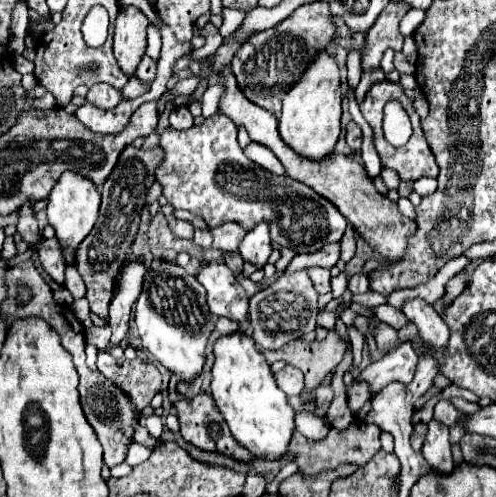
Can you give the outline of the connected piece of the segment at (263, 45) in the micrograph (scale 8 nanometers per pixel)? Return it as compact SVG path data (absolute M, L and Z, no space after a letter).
M315 1L301 5L293 15L281 21L277 27L261 31L247 39L239 53L231 63L231 71L237 77L237 83L251 99L251 103L267 109L267 111L281 111L283 97L291 91L291 87L303 77L305 69L317 59L321 51L327 51L337 37L335 17L329 13L329 3Z

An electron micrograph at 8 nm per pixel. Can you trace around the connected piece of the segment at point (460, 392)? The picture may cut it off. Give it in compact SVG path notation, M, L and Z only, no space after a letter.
M449 385L447 389L443 389L441 397L443 397L443 399L449 399L449 397L463 397L463 399L473 401L473 403L475 403L475 401L479 401L479 397L477 397L475 393L467 391L467 389L461 389L461 387L457 387L457 385Z

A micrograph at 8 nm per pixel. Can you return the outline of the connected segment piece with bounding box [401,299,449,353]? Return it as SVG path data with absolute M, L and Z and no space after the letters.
M413 299L405 303L401 309L417 327L419 335L425 343L431 345L435 353L445 353L449 343L449 327L447 323L433 311L433 307L421 299Z

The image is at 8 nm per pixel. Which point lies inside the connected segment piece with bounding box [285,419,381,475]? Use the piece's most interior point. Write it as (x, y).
(357, 445)

